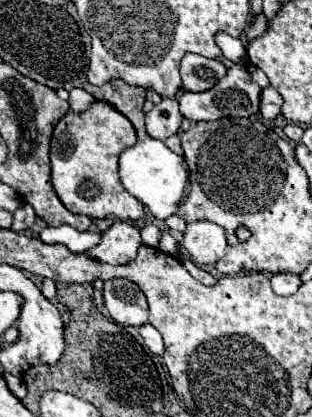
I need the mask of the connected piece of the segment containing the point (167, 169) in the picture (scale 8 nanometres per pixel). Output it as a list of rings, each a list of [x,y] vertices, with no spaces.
[[[144,138],[142,142],[136,142],[134,146],[126,148],[120,154],[120,180],[134,198],[138,198],[144,206],[148,206],[154,218],[166,220],[178,210],[186,194],[188,168],[184,158],[174,154],[162,140]]]

